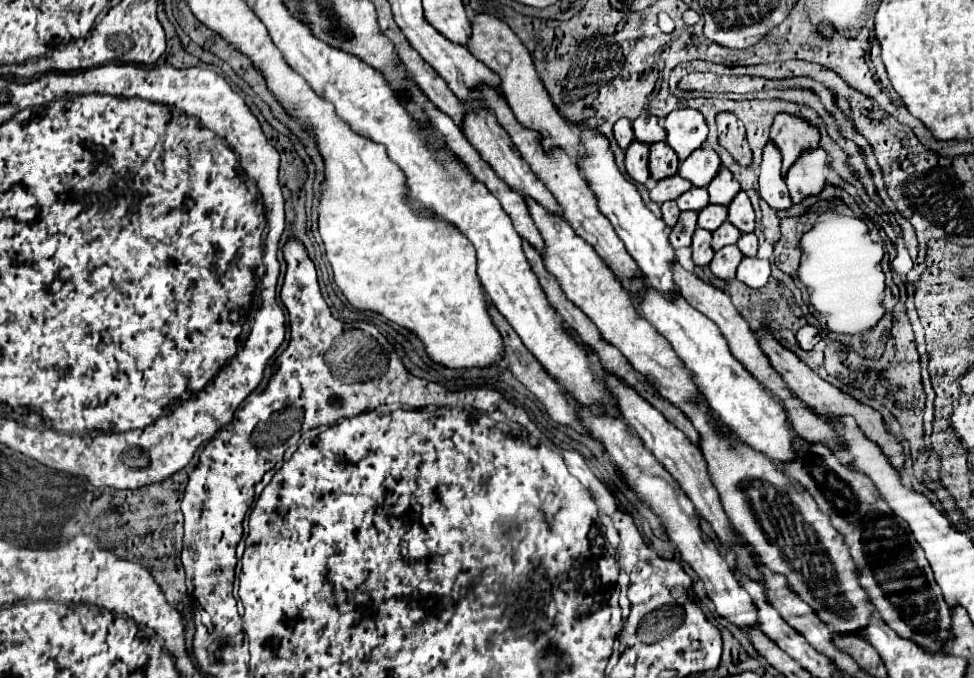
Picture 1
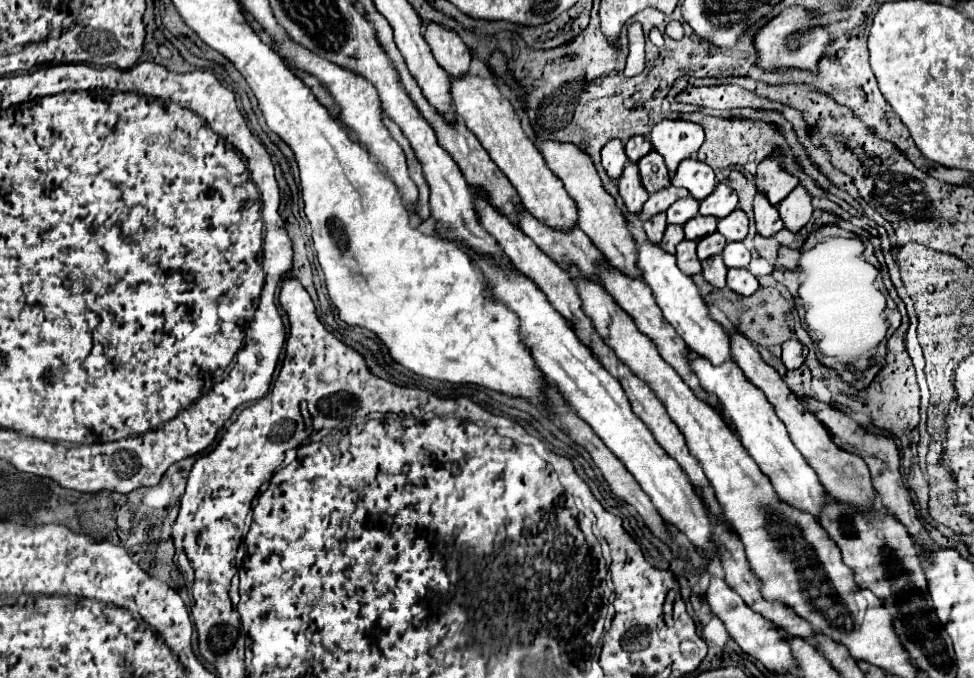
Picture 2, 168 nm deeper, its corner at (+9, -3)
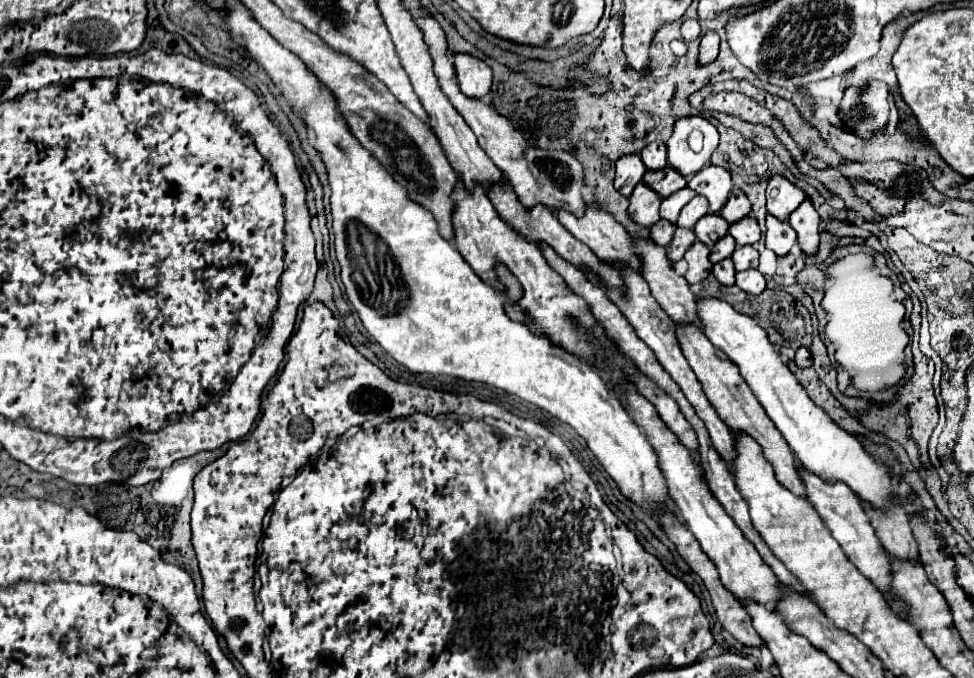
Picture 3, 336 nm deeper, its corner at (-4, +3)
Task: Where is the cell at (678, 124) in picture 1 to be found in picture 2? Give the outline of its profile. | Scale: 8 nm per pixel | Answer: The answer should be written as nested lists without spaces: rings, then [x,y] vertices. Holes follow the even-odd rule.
[[[662,120],[652,128],[652,148],[664,158],[670,174],[686,158],[696,158],[698,148],[704,142],[704,130],[700,124],[686,120]]]

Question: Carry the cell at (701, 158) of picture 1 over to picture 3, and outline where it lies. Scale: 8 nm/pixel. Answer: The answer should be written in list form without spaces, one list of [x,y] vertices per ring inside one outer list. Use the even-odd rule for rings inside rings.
[[[715,164],[703,166],[697,174],[689,178],[687,186],[697,194],[705,196],[709,200],[709,210],[715,214],[723,208],[733,188],[729,172],[723,166],[715,166]]]

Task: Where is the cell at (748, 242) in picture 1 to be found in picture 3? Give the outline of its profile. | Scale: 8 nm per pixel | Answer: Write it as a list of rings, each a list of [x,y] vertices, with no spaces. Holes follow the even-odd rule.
[[[737,246],[731,258],[735,262],[735,270],[749,270],[749,268],[757,268],[759,252],[753,246]]]

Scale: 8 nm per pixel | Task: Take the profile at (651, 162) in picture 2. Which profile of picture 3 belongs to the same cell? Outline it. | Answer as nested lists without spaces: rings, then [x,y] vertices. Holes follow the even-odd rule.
[[[661,168],[661,170],[647,170],[645,184],[649,184],[649,188],[653,188],[661,198],[667,198],[669,194],[681,190],[687,186],[687,180],[673,168]]]

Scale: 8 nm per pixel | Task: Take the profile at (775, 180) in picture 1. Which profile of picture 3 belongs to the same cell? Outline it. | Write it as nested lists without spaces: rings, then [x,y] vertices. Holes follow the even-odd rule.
[[[767,214],[767,248],[769,250],[783,256],[791,250],[795,240],[797,240],[797,234],[787,220],[783,222],[773,214]]]

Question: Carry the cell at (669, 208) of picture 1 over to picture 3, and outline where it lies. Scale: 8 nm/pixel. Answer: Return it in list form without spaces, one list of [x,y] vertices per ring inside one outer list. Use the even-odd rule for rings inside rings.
[[[663,218],[657,222],[657,226],[651,228],[651,238],[653,242],[657,242],[659,246],[667,246],[673,238],[673,232],[675,232],[675,224],[673,222],[665,222]]]

